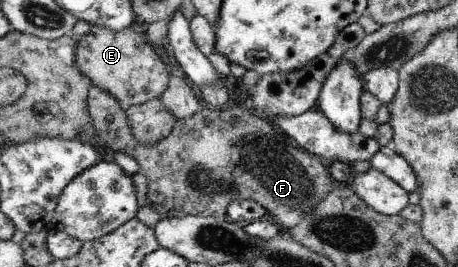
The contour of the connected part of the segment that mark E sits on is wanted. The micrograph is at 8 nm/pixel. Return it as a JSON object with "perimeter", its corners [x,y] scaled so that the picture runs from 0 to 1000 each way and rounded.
{"perimeter":[[[199,94],[194,124],[168,146],[162,202],[166,251],[183,285],[190,285],[197,311],[210,318],[221,341],[234,345],[245,367],[251,367],[269,404],[310,390],[330,371],[343,371],[367,322],[371,285],[367,247],[345,195],[319,157],[303,109],[279,101],[247,124],[236,109]]]}

